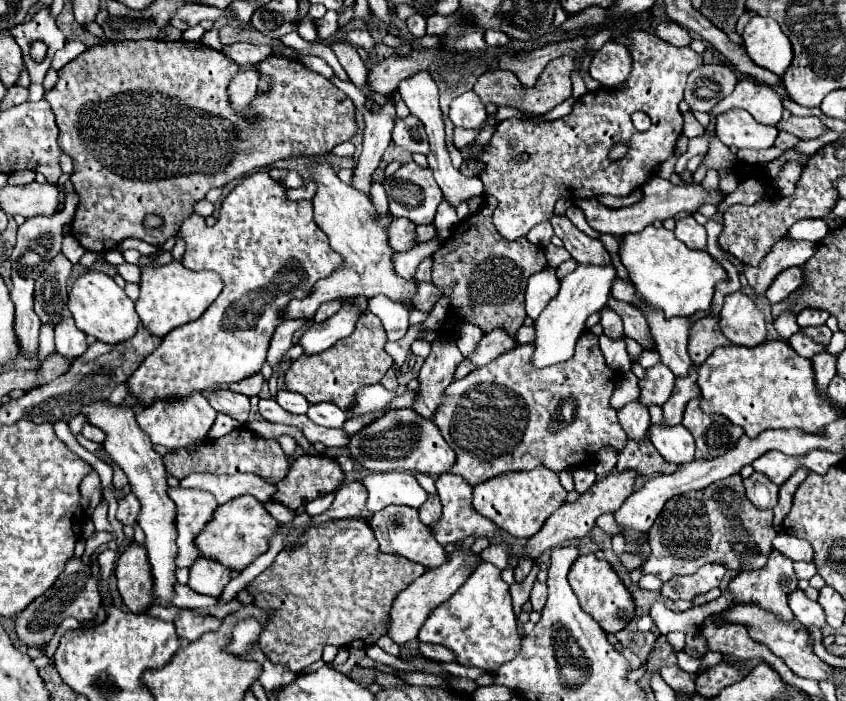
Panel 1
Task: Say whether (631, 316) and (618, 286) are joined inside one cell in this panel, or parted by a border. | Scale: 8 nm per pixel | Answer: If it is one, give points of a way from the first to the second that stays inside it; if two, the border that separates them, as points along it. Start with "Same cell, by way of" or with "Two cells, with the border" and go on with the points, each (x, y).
Two cells, with the border (610, 296), (613, 296), (614, 298), (616, 298), (616, 300), (621, 300), (622, 302), (629, 302), (630, 304), (633, 304), (634, 306), (641, 308)

